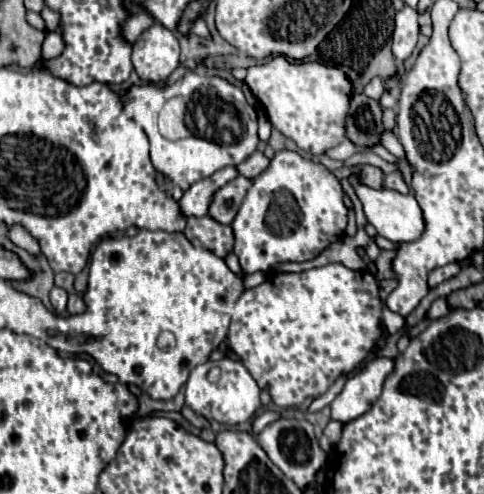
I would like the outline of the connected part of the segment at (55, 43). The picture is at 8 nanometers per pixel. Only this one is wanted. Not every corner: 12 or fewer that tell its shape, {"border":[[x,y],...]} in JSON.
{"border":[[48,31],[42,45],[44,61],[62,53],[60,33]]}

